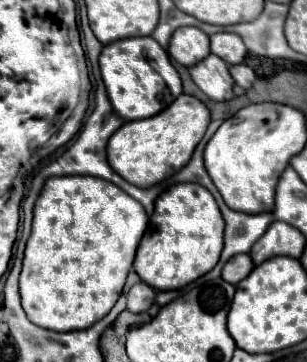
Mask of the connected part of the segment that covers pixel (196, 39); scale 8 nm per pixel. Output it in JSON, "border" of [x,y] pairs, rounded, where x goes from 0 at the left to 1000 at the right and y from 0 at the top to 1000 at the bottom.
{"border":[[[583,75],[564,91],[544,141],[570,169],[622,185],[681,152],[681,97],[642,75]]]}

